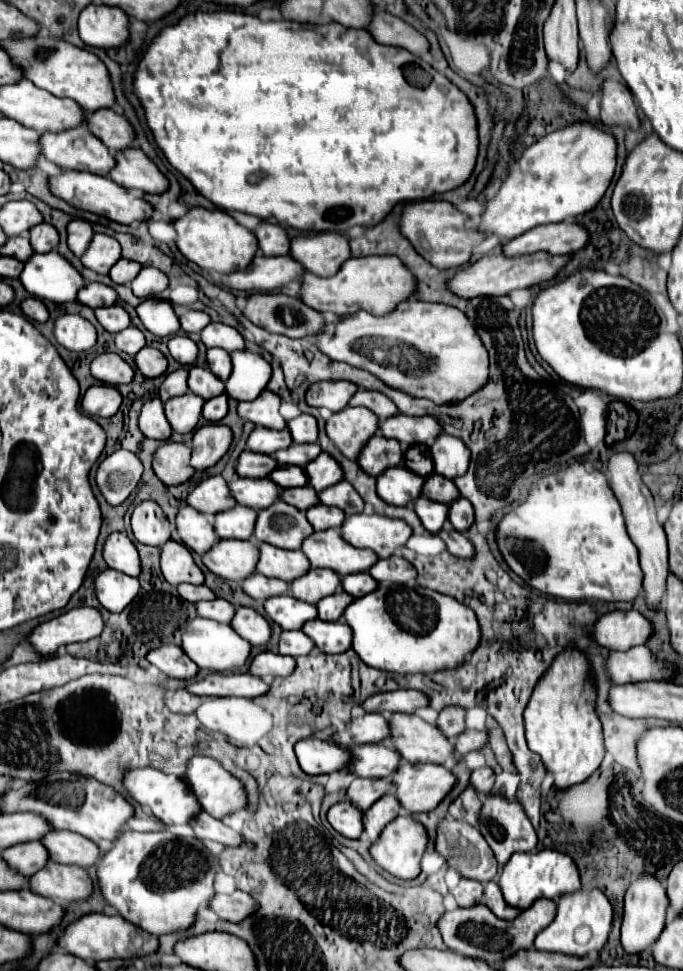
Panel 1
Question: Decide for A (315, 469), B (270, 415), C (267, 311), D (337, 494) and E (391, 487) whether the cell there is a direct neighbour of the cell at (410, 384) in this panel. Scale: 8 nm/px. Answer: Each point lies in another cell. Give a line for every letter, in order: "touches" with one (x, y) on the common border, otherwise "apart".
A: apart
B: apart
C: touches (323, 330)
D: apart
E: apart

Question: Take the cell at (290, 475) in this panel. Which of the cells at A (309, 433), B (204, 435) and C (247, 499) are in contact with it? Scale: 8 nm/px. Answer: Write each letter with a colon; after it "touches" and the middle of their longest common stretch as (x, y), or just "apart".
A: apart
B: apart
C: touches (274, 482)

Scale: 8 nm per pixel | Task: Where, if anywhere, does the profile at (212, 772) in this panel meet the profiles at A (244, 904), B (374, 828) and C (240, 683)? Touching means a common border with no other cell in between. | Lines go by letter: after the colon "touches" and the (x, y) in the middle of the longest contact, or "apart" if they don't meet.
A: apart
B: apart
C: apart

